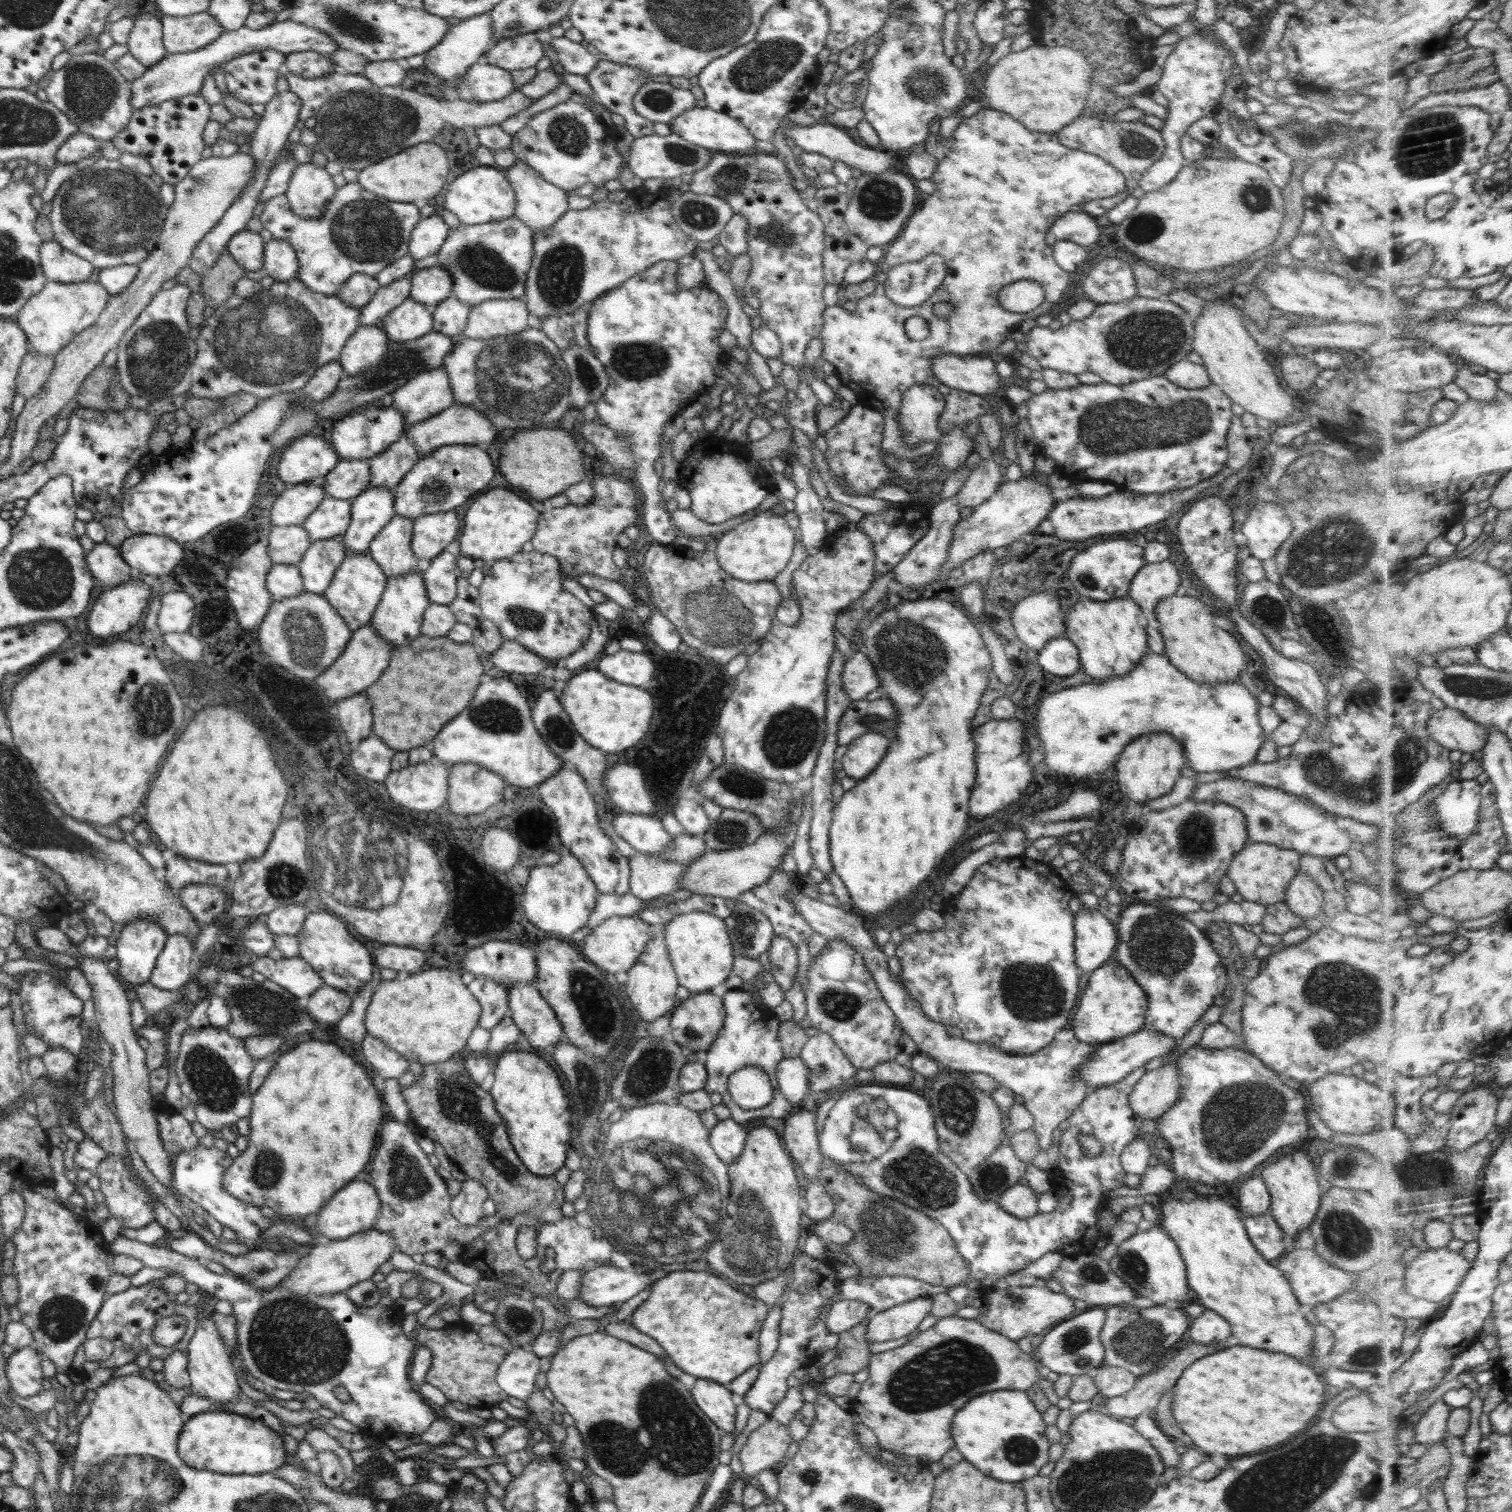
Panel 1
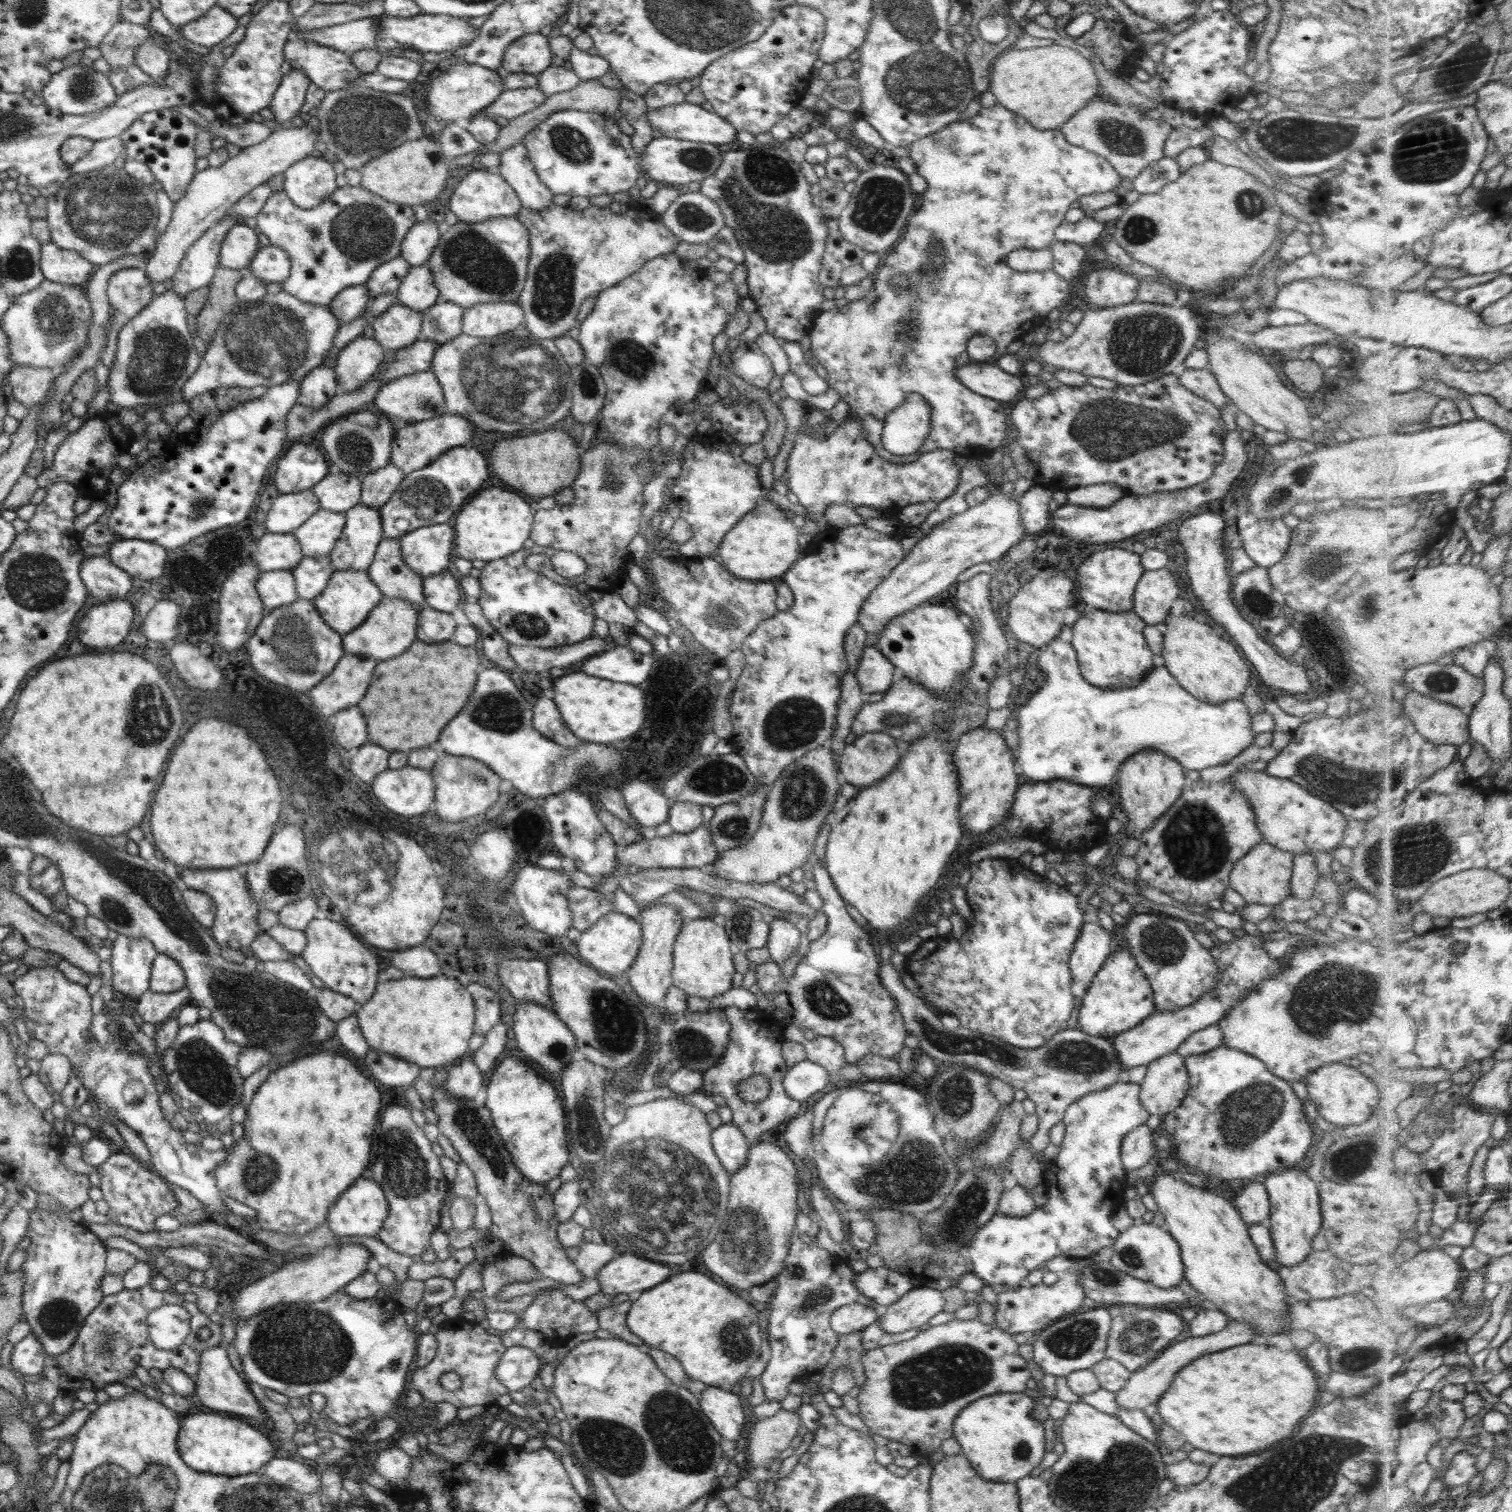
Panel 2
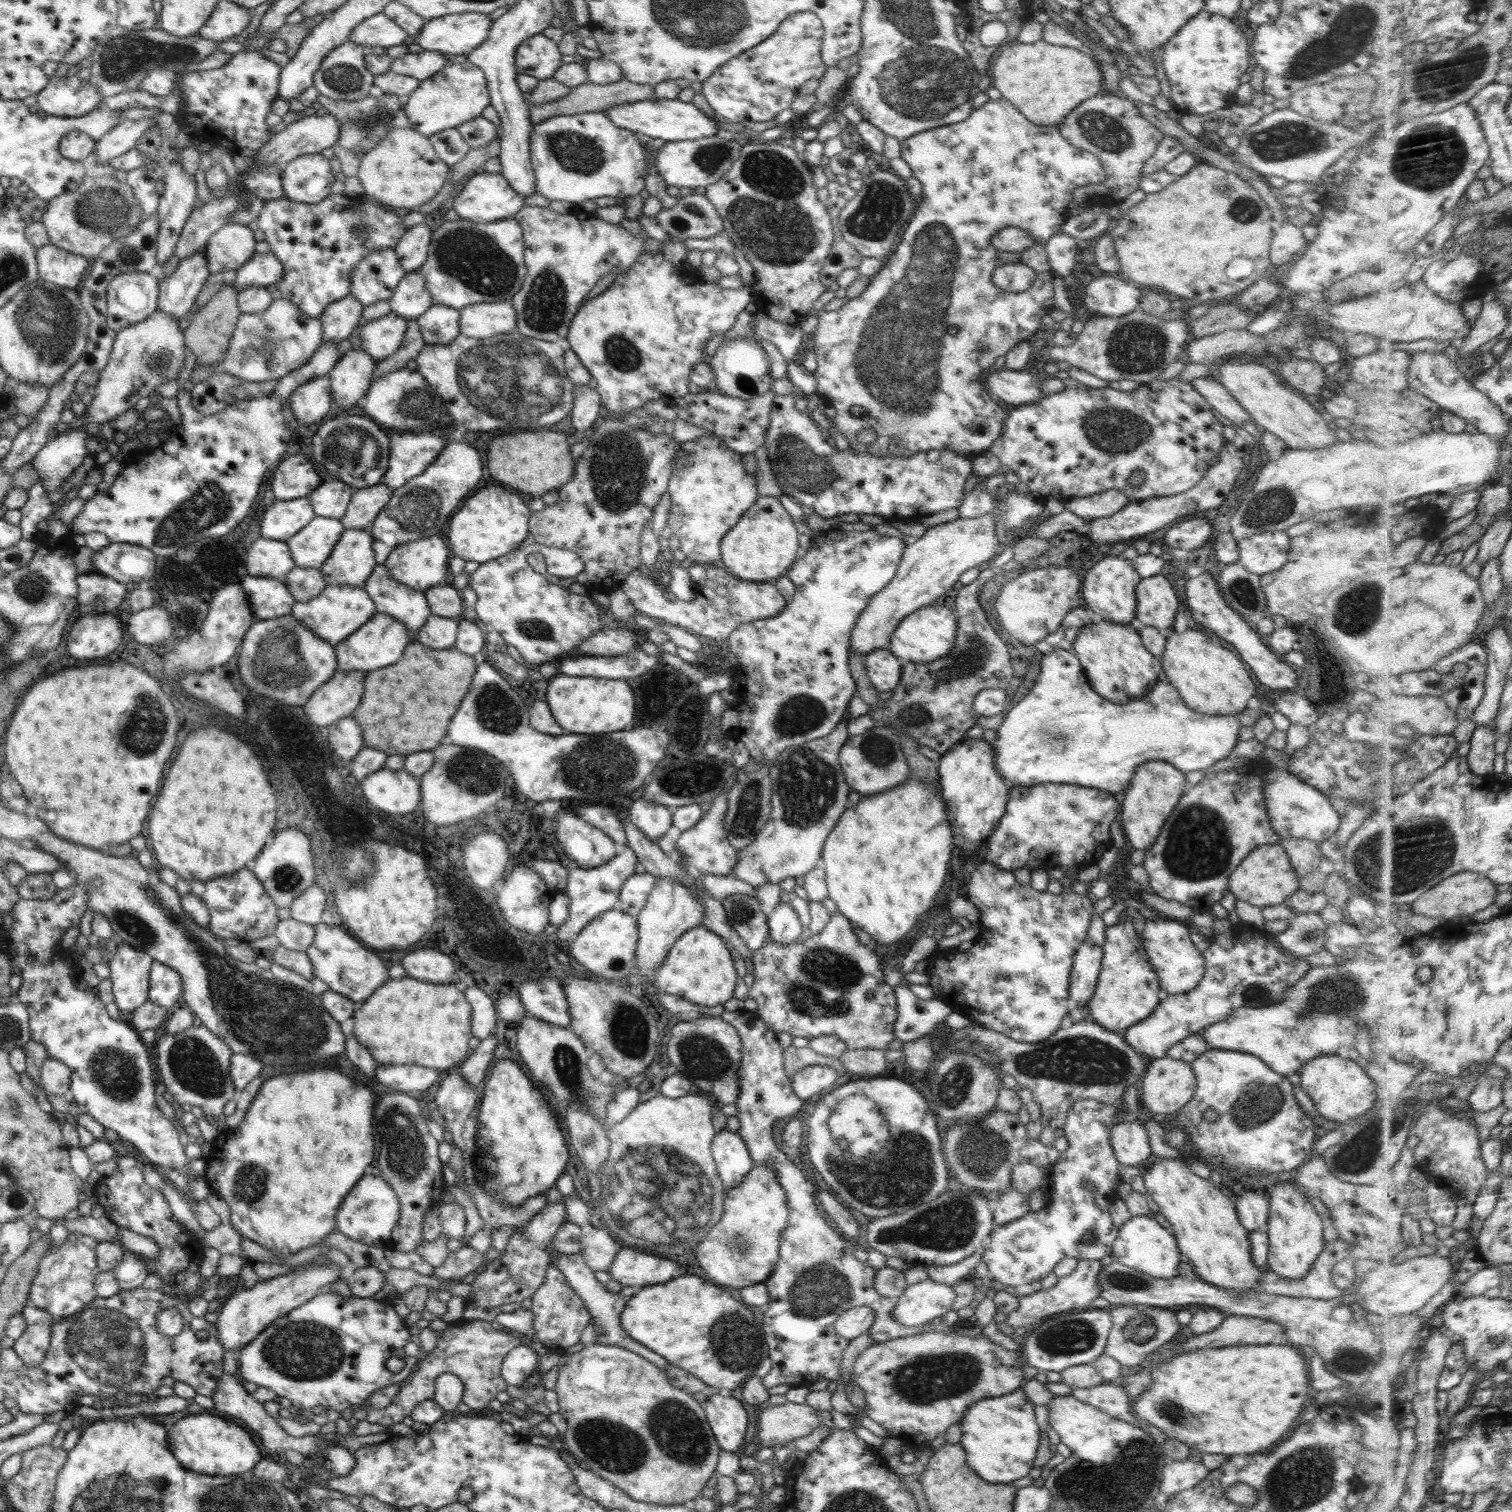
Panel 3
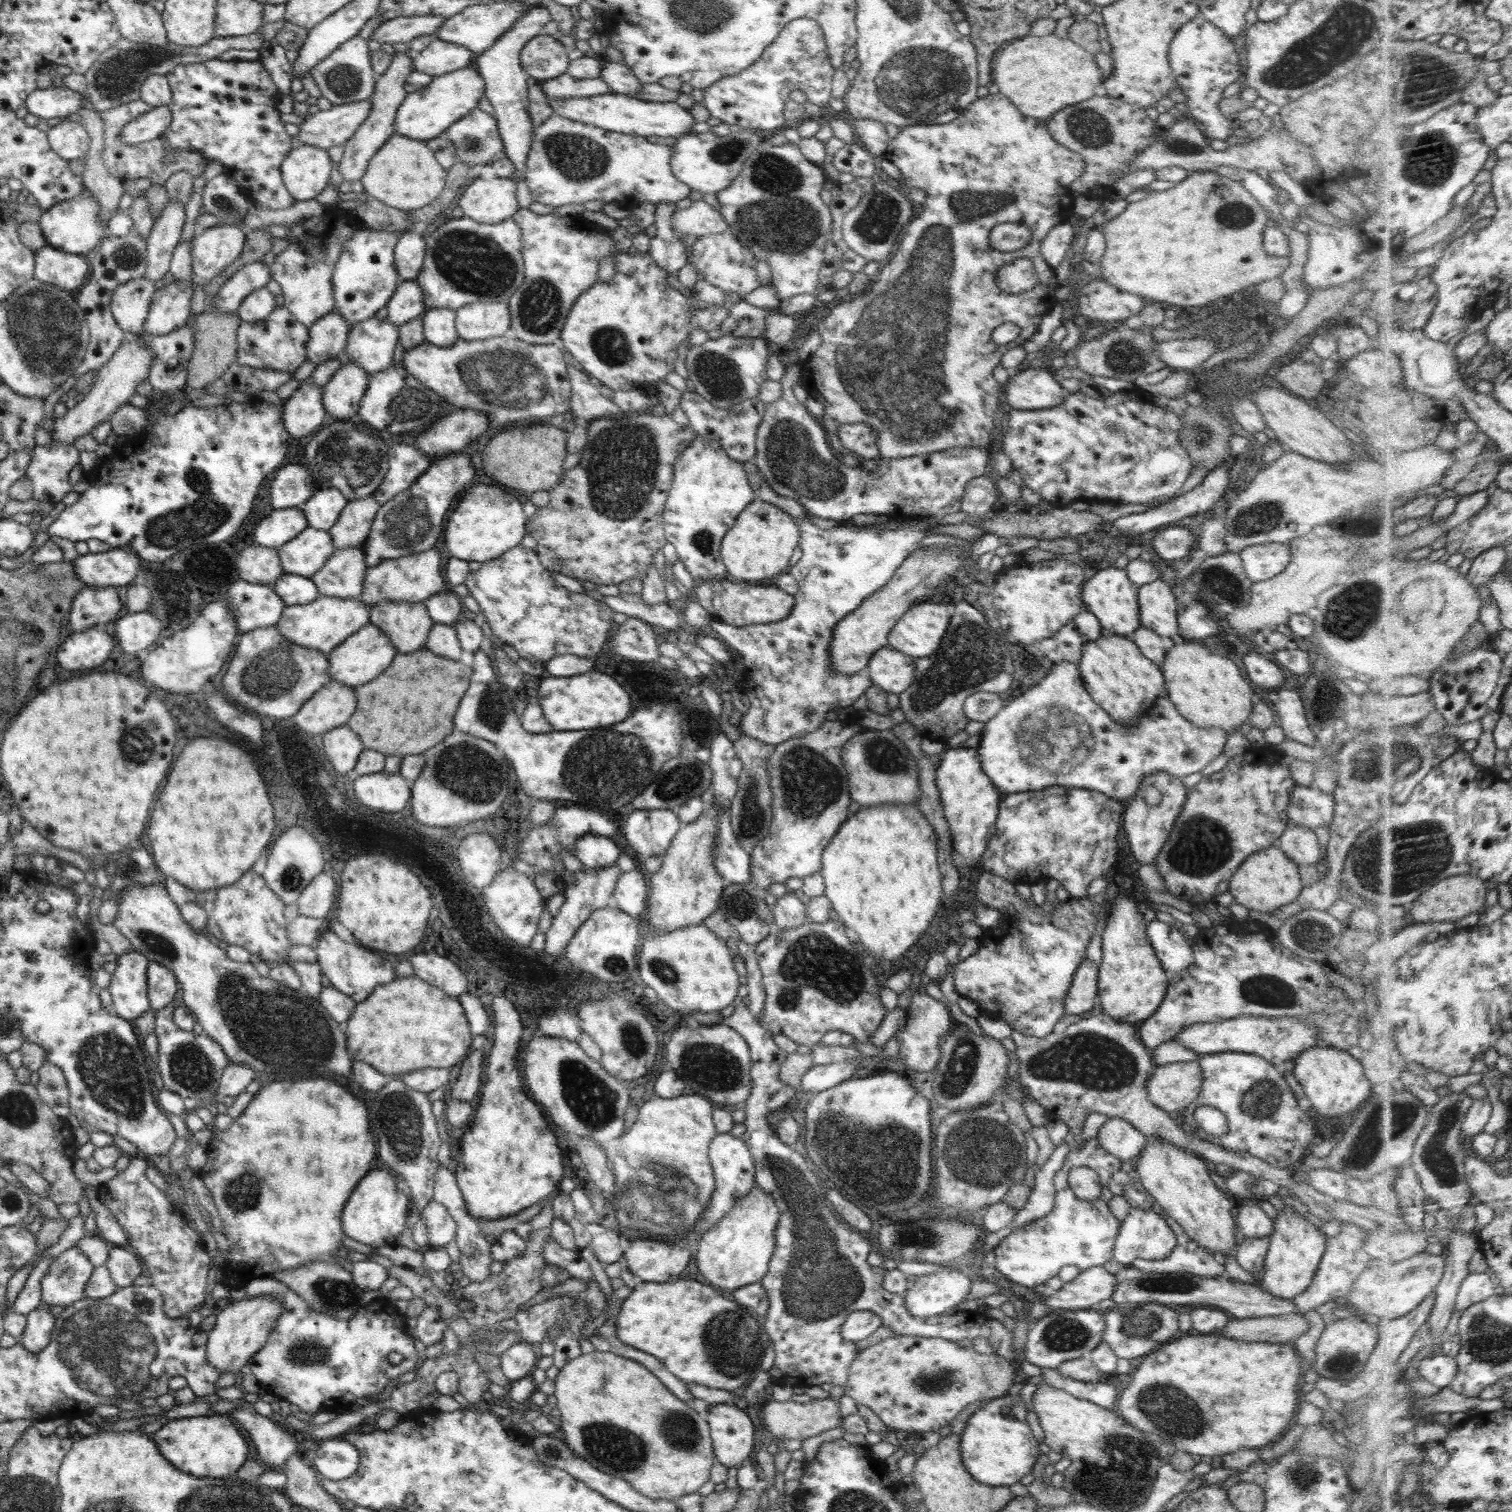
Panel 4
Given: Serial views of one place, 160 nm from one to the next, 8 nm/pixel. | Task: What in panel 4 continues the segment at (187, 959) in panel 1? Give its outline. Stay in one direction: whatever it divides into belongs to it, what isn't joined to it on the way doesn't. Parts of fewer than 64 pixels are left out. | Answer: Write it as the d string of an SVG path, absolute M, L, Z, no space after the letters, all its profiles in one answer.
M150 961L147 967L147 983L148 998L152 1009L156 1011L172 1004L179 986L172 971L158 962Z

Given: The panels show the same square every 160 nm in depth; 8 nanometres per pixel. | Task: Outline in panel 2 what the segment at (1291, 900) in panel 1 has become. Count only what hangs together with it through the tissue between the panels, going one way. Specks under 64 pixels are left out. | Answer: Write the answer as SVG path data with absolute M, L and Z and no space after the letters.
M1307 852L1294 853L1294 856L1290 883L1292 896L1308 900L1313 896L1312 889L1316 887L1316 881L1320 876L1315 858L1313 854Z

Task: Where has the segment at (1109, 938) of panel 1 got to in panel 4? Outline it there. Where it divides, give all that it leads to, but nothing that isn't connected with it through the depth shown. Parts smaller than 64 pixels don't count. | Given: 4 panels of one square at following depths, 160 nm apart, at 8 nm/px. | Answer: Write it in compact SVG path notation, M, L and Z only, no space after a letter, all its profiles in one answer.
M1084 959L1073 974L1067 997L1065 998L1065 1014L1080 1015L1094 1006L1094 998L1098 996L1099 968Z

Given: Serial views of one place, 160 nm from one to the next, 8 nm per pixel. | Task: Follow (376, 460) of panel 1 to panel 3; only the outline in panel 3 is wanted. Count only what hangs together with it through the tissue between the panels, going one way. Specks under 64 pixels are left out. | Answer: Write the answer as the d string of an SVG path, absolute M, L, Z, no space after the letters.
M384 483L355 489L341 519L345 529L368 529L380 510L391 499L391 488Z

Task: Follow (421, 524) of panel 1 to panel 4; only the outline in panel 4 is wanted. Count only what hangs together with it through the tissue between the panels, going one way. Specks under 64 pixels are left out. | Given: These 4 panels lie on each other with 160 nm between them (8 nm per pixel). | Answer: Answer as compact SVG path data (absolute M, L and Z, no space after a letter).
M436 548L404 555L400 558L383 560L380 564L367 567L360 600L371 609L380 601L417 602L445 590L446 582L440 573L442 558Z

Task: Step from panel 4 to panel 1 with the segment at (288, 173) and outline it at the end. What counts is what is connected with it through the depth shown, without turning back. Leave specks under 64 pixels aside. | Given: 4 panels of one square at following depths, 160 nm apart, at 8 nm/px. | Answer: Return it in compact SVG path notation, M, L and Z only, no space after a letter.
M298 164L285 192L292 212L312 221L322 215L337 191L332 177L322 166Z

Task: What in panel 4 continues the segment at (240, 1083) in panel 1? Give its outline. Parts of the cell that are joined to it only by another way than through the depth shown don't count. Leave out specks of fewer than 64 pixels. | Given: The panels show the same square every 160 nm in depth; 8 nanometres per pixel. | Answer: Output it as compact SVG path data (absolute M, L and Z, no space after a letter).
M172 1004L156 1010L154 1014L155 1033L158 1037L158 1064L163 1088L182 1098L193 1098L206 1105L219 1092L219 1080L228 1060L223 1048L212 1038L194 1030L187 1032L176 1027Z

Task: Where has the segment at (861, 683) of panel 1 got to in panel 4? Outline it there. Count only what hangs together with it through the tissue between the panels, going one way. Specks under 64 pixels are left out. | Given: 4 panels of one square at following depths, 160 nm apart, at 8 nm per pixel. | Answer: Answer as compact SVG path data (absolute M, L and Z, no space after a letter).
M886 646L871 655L865 673L873 684L882 690L900 694L912 684L915 666L914 657Z

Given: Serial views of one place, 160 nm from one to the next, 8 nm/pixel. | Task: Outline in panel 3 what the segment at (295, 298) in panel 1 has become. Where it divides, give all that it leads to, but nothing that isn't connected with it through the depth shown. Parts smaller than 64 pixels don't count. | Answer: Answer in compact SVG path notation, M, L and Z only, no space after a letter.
M273 300L264 312L241 313L224 358L217 362L212 371L196 365L189 378L189 385L210 378L214 371L231 374L246 382L277 380L299 369L321 347L322 333L322 323L318 319L306 316L289 300Z

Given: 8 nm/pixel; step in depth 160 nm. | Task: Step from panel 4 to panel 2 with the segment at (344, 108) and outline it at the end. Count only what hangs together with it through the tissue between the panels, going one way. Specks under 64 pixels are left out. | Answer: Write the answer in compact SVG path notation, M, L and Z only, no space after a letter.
M306 123L302 127L288 126L272 130L268 138L254 146L241 149L236 156L228 157L220 166L209 166L204 170L196 171L188 183L185 195L174 204L171 221L154 242L154 249L149 254L147 263L144 264L145 273L151 284L172 278L179 269L186 251L196 239L226 217L238 200L253 188L263 185L273 176L282 176L292 164L310 156L317 141L320 141L319 132L317 129L312 131Z

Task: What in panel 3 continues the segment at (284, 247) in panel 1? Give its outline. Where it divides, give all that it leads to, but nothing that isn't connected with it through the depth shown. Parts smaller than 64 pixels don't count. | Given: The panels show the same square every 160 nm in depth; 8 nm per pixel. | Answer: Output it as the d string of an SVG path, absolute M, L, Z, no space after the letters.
M271 251L255 252L235 273L230 276L237 294L248 287L267 287L277 284L282 278L283 266Z

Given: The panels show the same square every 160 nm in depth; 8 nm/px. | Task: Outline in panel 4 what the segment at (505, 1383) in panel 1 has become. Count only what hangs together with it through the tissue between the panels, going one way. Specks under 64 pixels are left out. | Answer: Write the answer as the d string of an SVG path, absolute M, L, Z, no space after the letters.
M518 1342L508 1347L501 1355L500 1368L509 1382L529 1377L537 1367L534 1346L529 1343Z

